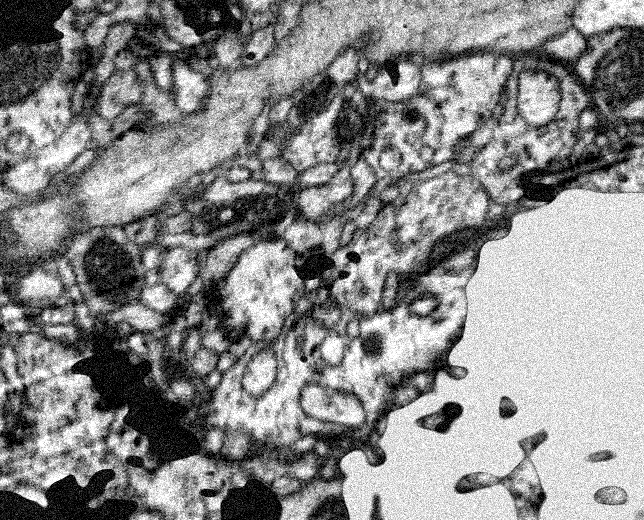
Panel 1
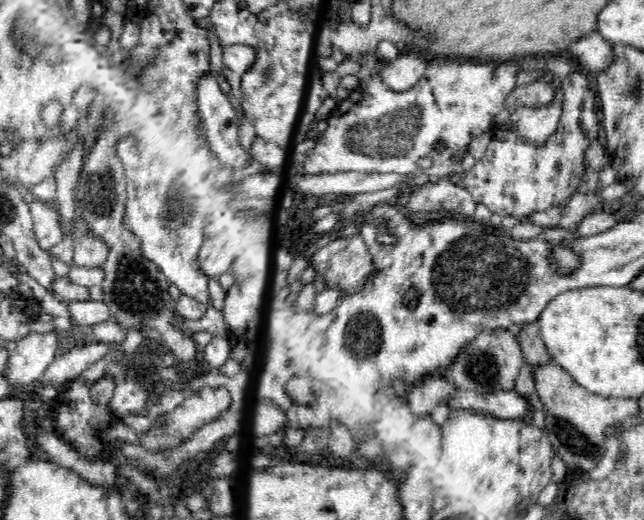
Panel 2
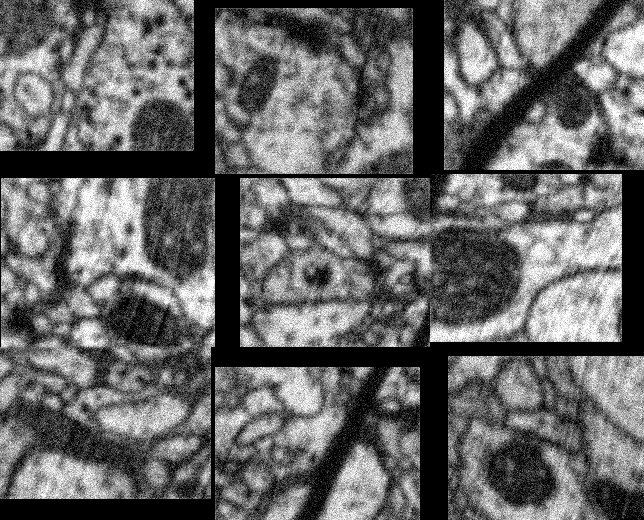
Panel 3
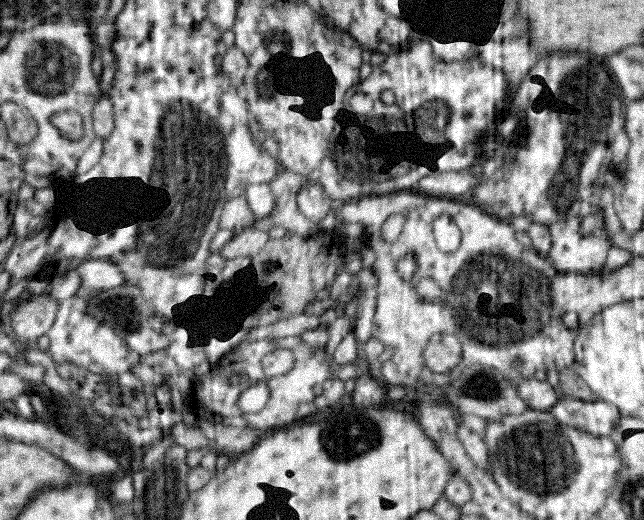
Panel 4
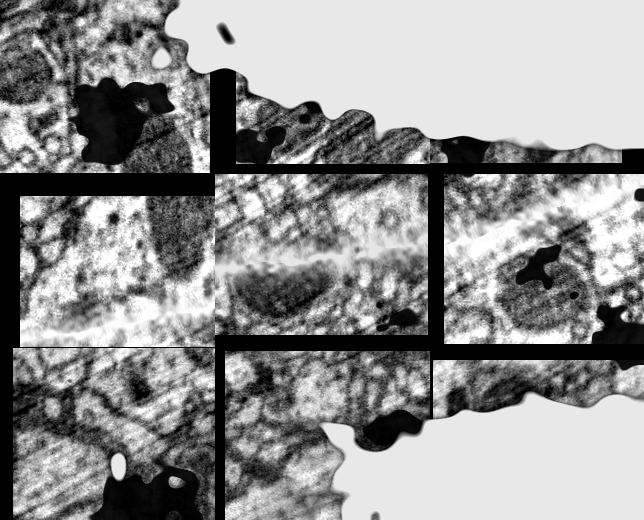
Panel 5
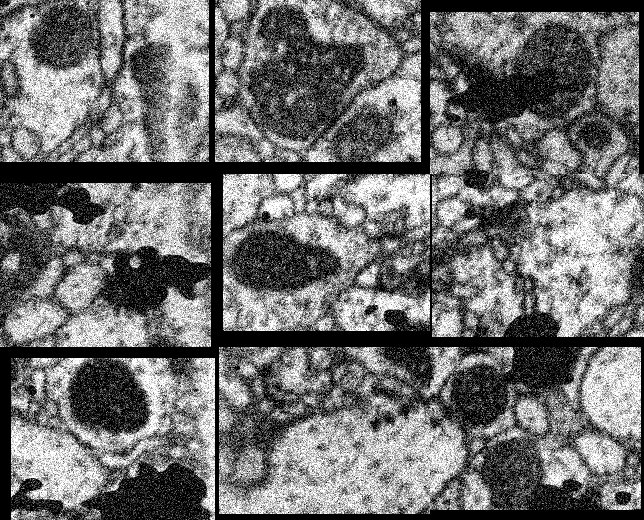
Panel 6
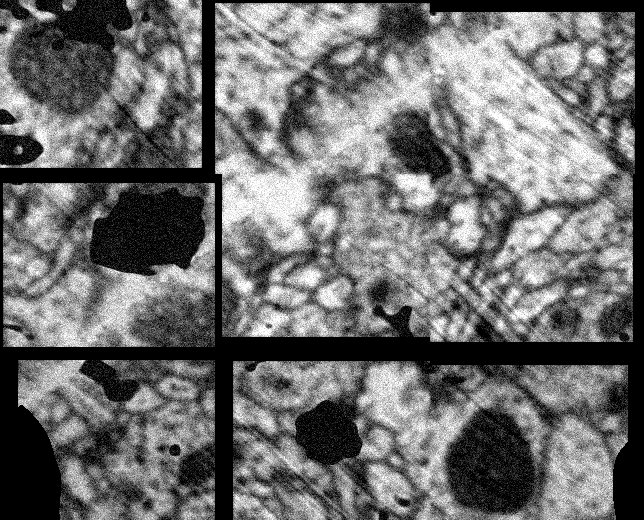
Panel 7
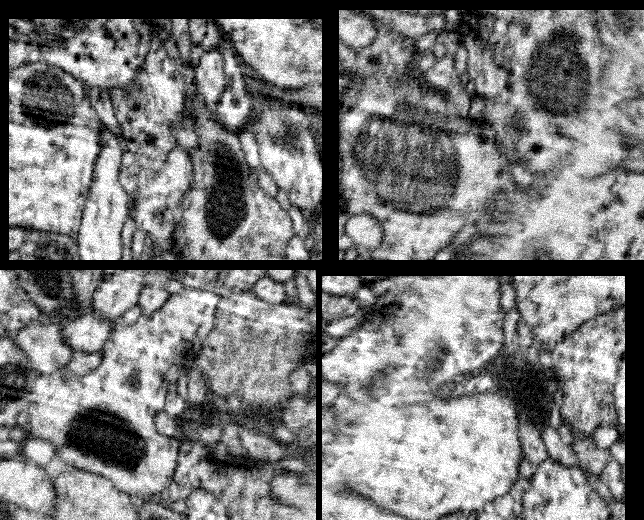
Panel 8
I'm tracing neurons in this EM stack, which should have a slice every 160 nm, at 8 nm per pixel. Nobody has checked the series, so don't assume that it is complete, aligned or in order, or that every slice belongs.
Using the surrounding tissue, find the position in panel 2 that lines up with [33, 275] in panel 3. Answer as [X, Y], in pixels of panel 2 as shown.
[31, 268]

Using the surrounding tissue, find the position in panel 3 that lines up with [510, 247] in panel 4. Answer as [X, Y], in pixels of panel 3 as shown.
[471, 230]

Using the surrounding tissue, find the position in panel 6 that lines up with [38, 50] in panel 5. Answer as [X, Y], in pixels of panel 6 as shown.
[88, 12]

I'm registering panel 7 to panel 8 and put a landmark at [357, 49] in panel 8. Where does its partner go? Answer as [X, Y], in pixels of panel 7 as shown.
[86, 300]

